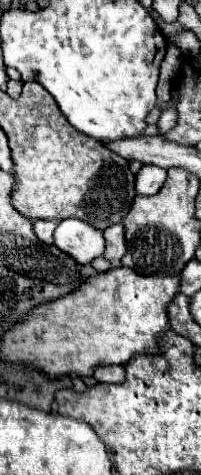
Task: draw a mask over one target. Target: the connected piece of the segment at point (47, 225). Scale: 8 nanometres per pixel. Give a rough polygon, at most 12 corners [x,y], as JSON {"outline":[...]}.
{"outline":[[34,220],[36,236],[52,244],[52,232],[58,222]]}

